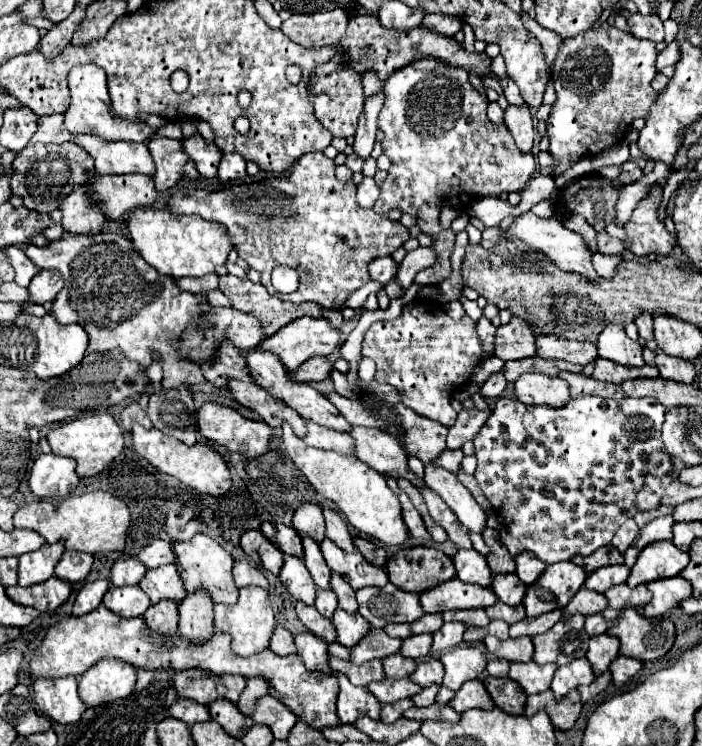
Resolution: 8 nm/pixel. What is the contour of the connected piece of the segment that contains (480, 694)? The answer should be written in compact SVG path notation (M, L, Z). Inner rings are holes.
M472 679L472 681L464 683L464 685L456 691L454 699L450 701L450 707L452 707L454 711L458 711L458 713L462 713L462 711L466 711L466 709L472 709L472 707L492 709L492 707L494 707L494 701L490 699L484 683L478 681L478 679Z

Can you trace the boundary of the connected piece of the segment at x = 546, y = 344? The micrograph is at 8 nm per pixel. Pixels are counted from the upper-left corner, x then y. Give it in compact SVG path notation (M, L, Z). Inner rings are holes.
M538 335L536 337L536 355L544 359L564 359L578 365L588 365L594 361L596 345L590 341L574 341L558 335Z

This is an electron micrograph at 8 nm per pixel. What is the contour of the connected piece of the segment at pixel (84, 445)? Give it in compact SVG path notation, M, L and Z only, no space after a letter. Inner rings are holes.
M108 413L90 415L90 417L84 417L84 419L74 419L70 423L64 423L56 429L50 429L46 439L52 447L52 453L76 459L76 473L80 477L98 475L112 459L116 459L122 453L122 447L124 447L122 429L114 421L114 417L108 415Z

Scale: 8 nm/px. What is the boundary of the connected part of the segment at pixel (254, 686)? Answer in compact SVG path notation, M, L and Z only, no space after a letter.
M252 677L252 679L246 679L246 689L242 691L240 695L240 701L236 703L238 711L244 713L244 715L250 715L254 711L254 703L256 699L264 697L268 693L268 685L262 677Z

